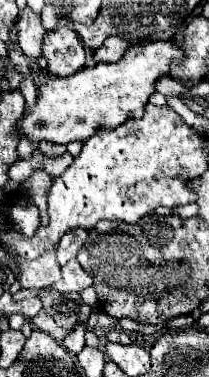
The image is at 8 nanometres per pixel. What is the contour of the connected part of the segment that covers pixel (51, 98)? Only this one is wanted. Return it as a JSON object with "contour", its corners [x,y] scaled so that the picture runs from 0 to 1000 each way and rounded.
{"contour":[[[727,109],[689,119],[632,119],[612,125],[603,146],[565,167],[469,167],[431,183],[383,183],[354,199],[325,204],[268,204],[239,199],[220,220],[191,225],[182,273],[124,294],[124,305],[96,316],[86,347],[105,363],[134,363],[163,379],[239,374],[239,379],[344,379],[344,374],[411,374],[478,342],[555,342],[612,316],[660,316],[689,300],[689,279],[708,273],[708,257],[746,247],[746,215],[775,204],[813,204],[813,167],[833,156],[871,156],[880,135],[823,109]]]}

